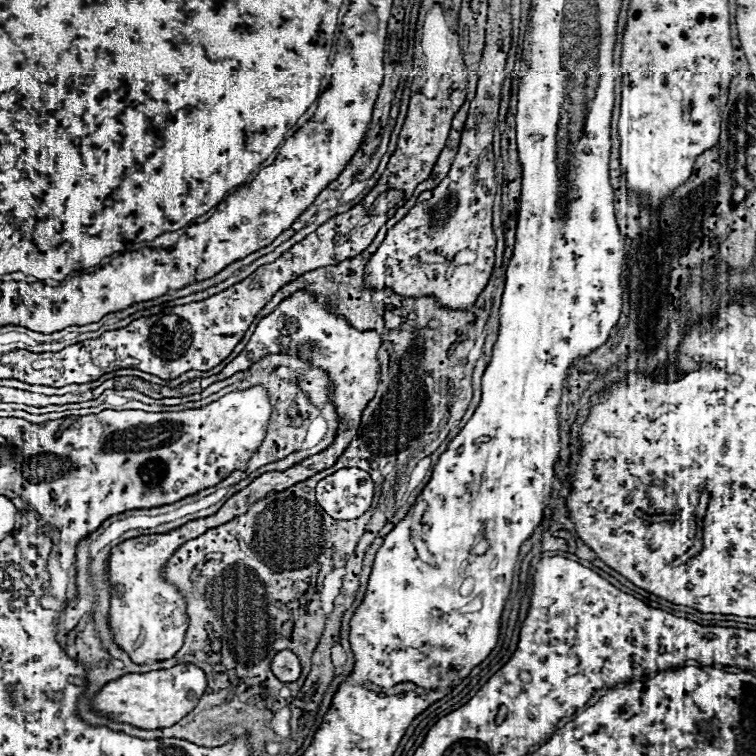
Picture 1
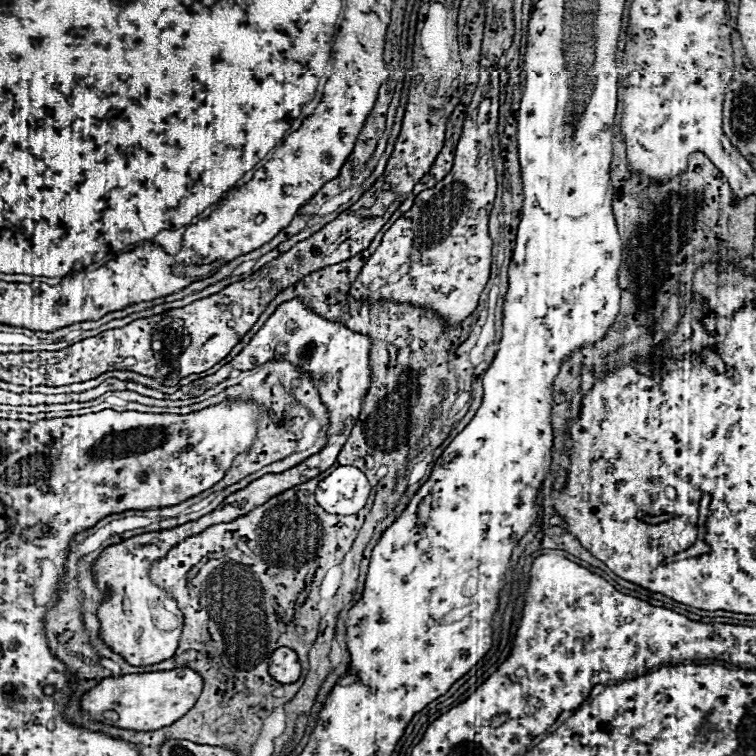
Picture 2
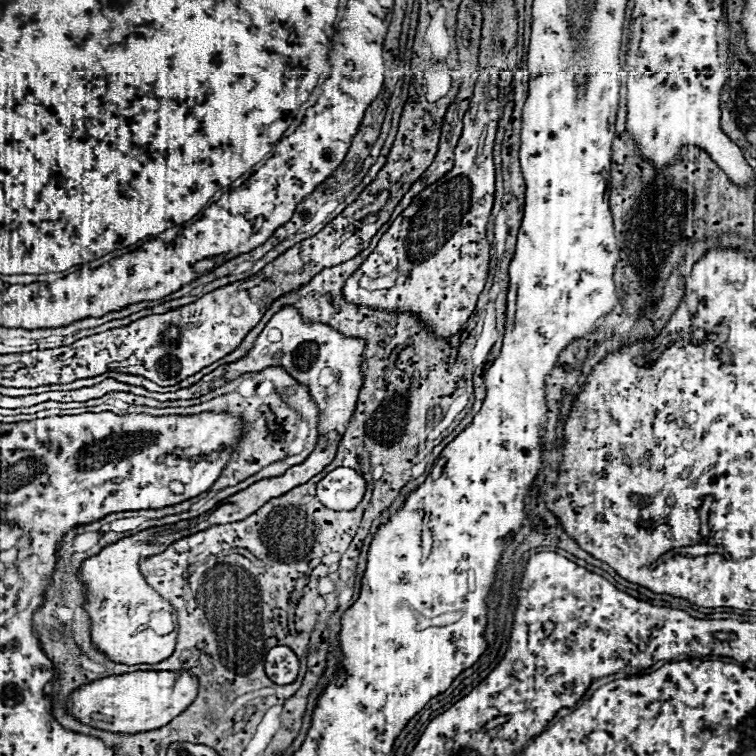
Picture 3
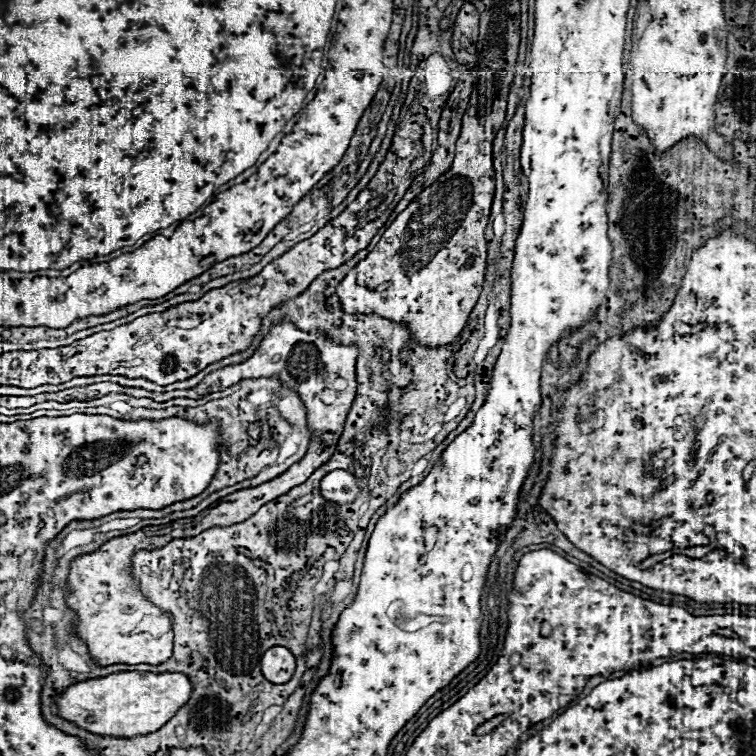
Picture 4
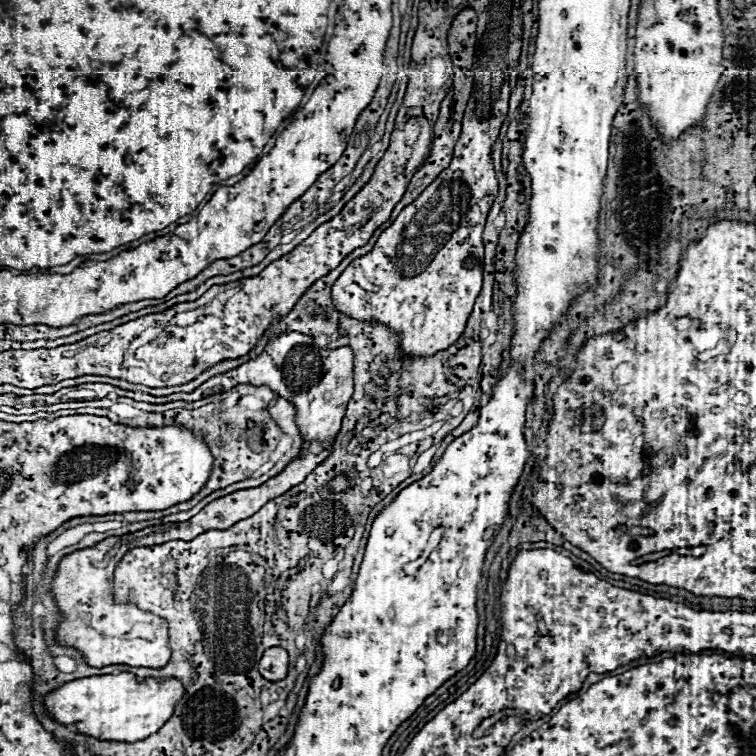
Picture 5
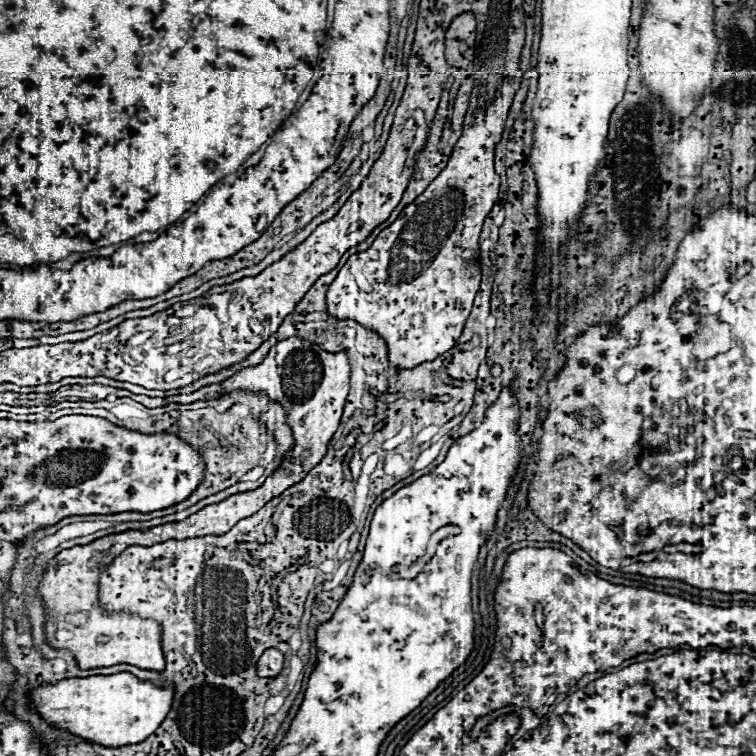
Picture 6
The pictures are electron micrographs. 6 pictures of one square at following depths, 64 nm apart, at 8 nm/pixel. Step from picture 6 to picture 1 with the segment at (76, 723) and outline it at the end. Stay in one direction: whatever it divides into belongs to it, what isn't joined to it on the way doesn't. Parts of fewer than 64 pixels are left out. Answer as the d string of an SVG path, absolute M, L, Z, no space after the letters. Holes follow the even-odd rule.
M176 664L172 668L154 670L146 674L126 674L118 680L108 682L94 698L92 706L110 716L114 722L132 724L138 728L154 730L154 728L166 728L184 718L198 700L202 698L206 690L206 674L196 664Z

